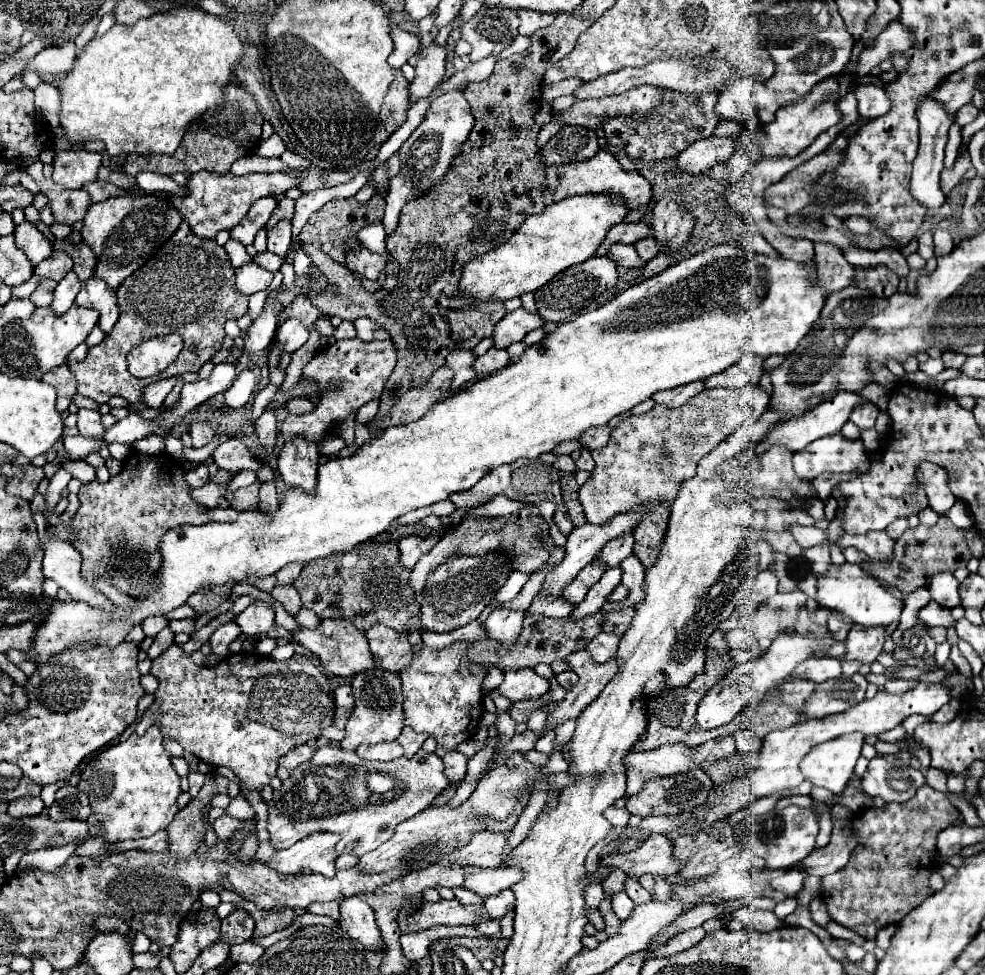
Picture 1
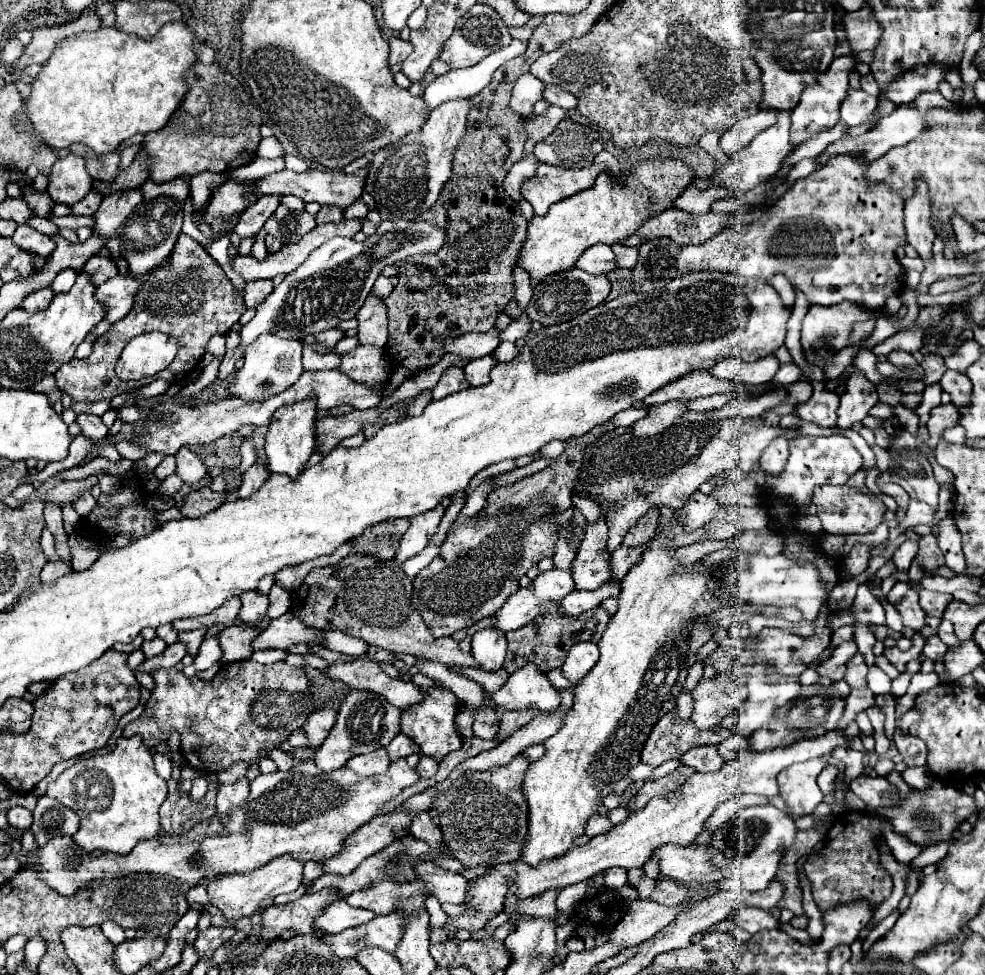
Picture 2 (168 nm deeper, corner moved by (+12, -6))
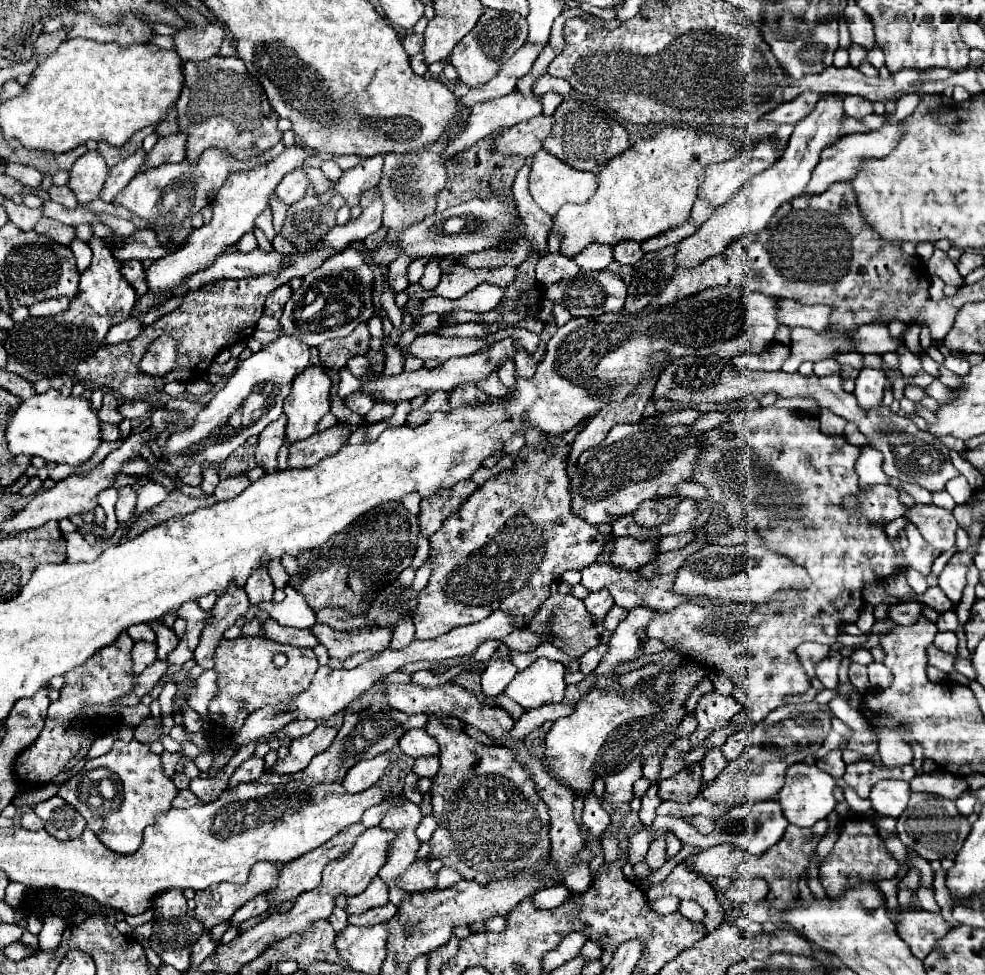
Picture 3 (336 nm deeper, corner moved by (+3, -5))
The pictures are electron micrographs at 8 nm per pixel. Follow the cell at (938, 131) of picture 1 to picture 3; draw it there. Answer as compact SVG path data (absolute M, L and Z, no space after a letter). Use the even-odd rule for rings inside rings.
M935 248L933 256L929 258L929 262L927 262L927 270L929 270L929 274L939 276L945 284L951 284L951 286L959 286L961 280L963 280L961 274L957 272L955 264L949 260L947 252L941 252L939 248Z

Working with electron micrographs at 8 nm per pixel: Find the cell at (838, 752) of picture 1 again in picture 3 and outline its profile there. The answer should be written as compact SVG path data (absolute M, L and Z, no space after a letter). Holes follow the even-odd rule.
M803 762L791 764L785 772L785 784L779 792L779 804L783 808L783 814L789 818L791 824L801 826L801 828L811 828L817 820L823 820L833 812L833 808L837 804L837 800L833 796L835 786L837 786L835 778L829 776L827 772L819 770L817 766L809 766Z

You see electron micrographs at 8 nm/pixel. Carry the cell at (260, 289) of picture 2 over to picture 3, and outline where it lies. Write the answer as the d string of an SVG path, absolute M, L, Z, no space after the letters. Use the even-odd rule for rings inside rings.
M283 284L279 286L277 290L273 290L267 300L265 300L265 314L273 316L273 318L279 318L281 316L281 306L285 306L285 302L289 300L289 294L291 294L291 286Z

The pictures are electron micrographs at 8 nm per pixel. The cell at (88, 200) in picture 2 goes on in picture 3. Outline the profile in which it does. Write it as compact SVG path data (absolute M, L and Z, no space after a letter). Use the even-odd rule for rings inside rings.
M139 148L137 154L121 160L117 166L111 168L111 172L109 172L107 180L105 180L105 186L103 186L101 194L99 194L99 198L101 198L103 202L113 202L113 198L129 184L129 180L131 180L131 178L137 174L137 170L141 168L141 164L143 164L143 160L145 160L145 154L147 154L147 152Z

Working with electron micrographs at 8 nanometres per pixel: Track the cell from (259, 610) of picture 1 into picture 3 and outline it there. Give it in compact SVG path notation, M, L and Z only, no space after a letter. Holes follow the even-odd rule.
M267 568L265 570L259 570L257 574L251 574L249 576L249 582L245 584L245 592L249 596L249 602L253 606L261 604L261 602L269 602L273 600L273 592L275 592L275 586L267 574Z

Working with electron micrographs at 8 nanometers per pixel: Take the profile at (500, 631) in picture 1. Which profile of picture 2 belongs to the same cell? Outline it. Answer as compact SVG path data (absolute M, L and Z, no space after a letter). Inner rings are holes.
M482 629L472 637L472 655L484 671L498 671L506 659L506 635L496 629Z

